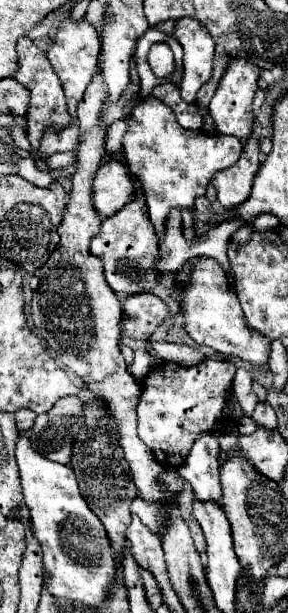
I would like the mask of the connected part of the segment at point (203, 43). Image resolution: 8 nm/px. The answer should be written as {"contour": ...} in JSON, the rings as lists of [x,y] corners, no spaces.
{"contour":[[[184,18],[184,20],[176,20],[176,22],[184,22],[184,30],[174,30],[174,38],[184,46],[184,80],[182,80],[182,91],[181,97],[184,101],[191,103],[196,101],[196,94],[198,92],[198,88],[202,86],[202,84],[206,84],[208,80],[210,80],[210,76],[212,76],[212,54],[214,54],[214,40],[210,38],[210,34],[206,32],[206,28],[202,26],[202,24],[198,24],[198,20],[194,20],[194,18]]]}

